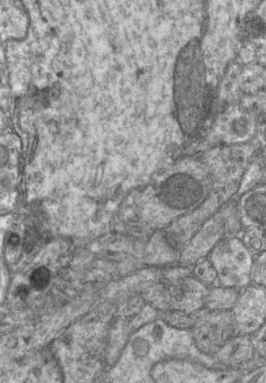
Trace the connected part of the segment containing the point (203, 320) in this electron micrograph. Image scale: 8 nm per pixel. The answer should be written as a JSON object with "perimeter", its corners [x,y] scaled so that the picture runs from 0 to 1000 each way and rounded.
{"perimeter":[[[767,802],[729,820],[718,867],[752,916],[805,924],[853,888],[883,877],[876,815],[786,809]]]}

